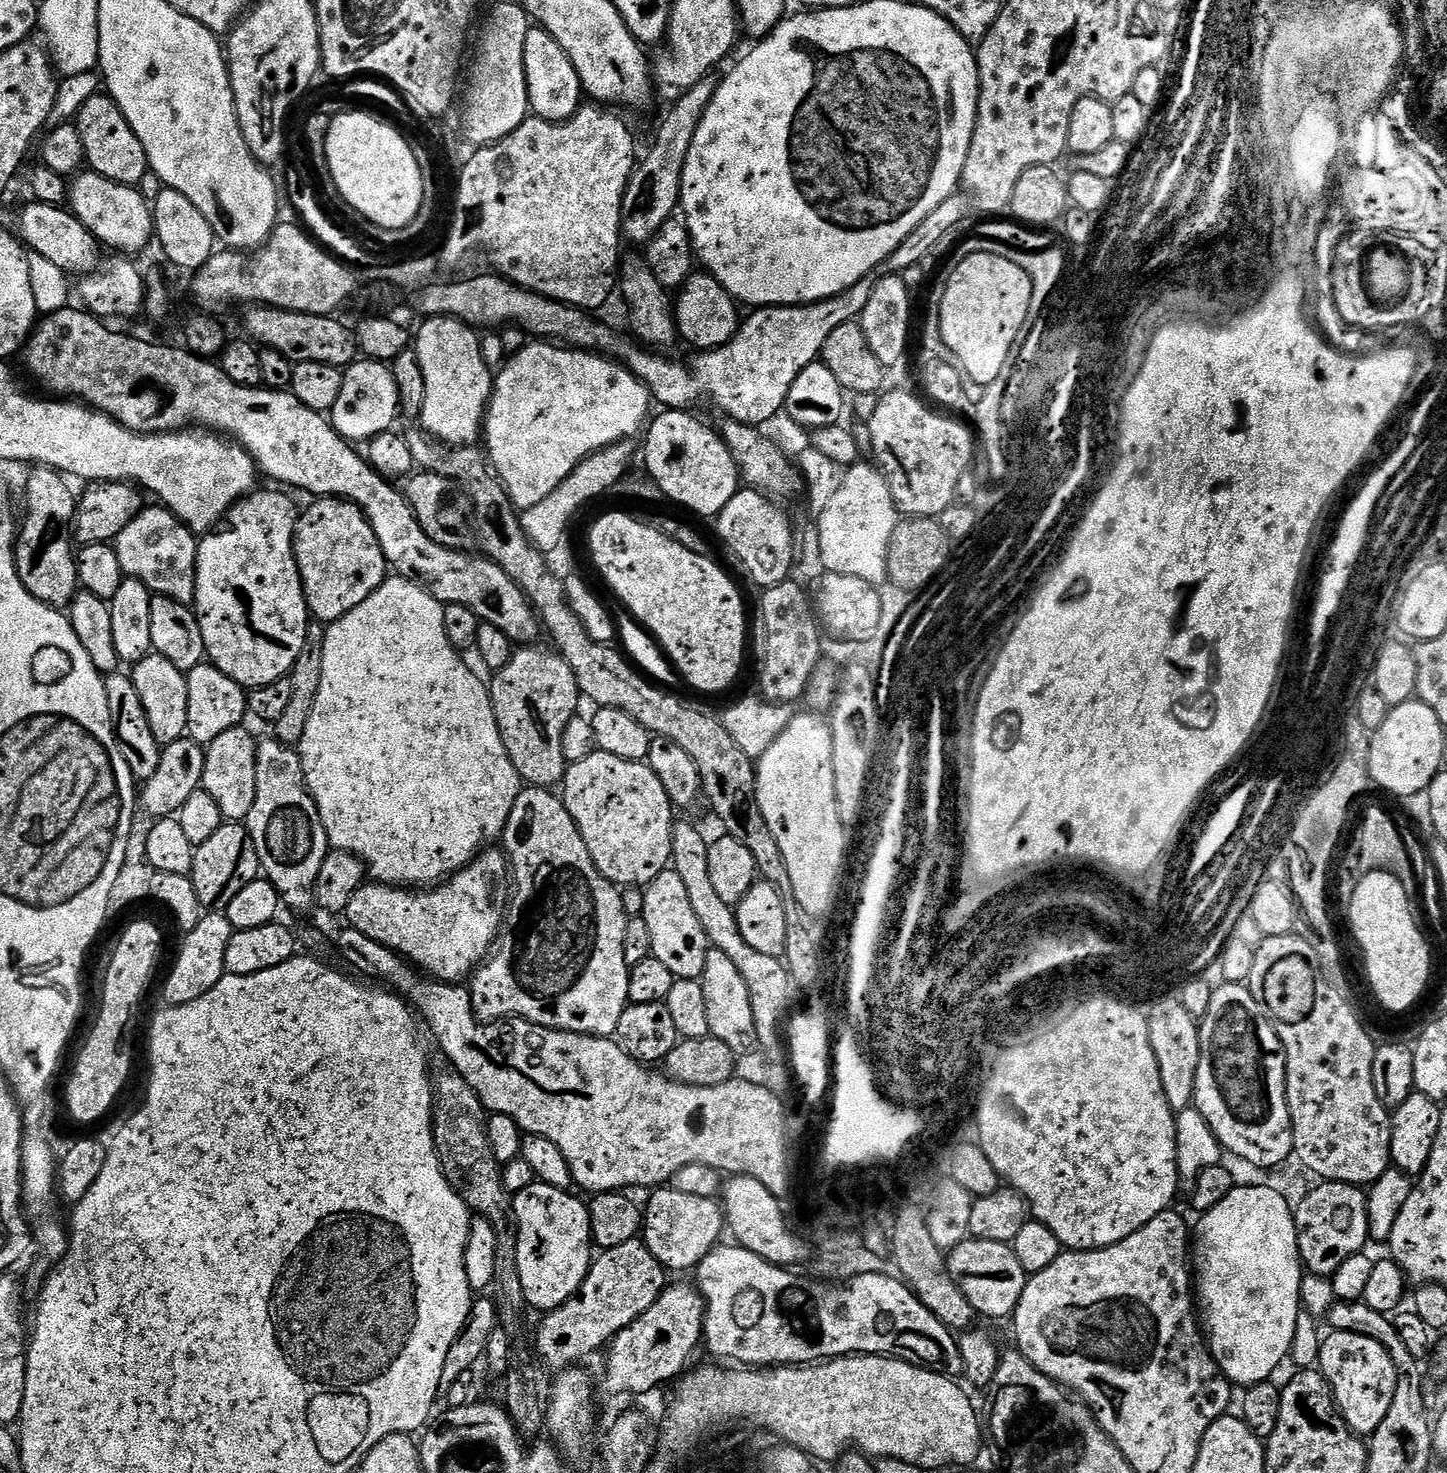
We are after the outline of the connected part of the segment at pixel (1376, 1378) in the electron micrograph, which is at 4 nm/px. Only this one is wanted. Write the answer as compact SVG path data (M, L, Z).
M1329 1331L1327 1335L1320 1344L1318 1370L1324 1375L1324 1381L1331 1386L1336 1409L1347 1422L1348 1429L1361 1438L1370 1438L1374 1430L1378 1430L1382 1418L1386 1418L1390 1401L1394 1399L1394 1362L1390 1354L1386 1354L1382 1342L1374 1342L1374 1338L1353 1332Z

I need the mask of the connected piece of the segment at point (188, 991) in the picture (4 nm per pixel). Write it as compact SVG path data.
M212 910L201 915L198 926L194 926L194 930L190 930L183 937L180 953L164 980L165 1005L194 1002L194 998L202 998L202 994L209 992L225 976L226 946L230 943L233 931L232 924L219 911Z

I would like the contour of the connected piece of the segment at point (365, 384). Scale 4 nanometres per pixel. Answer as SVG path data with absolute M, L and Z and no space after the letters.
M357 358L343 369L342 390L334 402L330 419L332 429L344 440L360 446L378 434L393 431L400 413L397 383L391 367L382 360Z

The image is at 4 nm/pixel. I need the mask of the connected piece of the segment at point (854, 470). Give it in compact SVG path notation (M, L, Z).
M857 462L845 469L840 489L817 515L818 550L826 572L860 578L878 588L887 581L886 554L900 513L883 473L877 467L870 468L864 463Z

